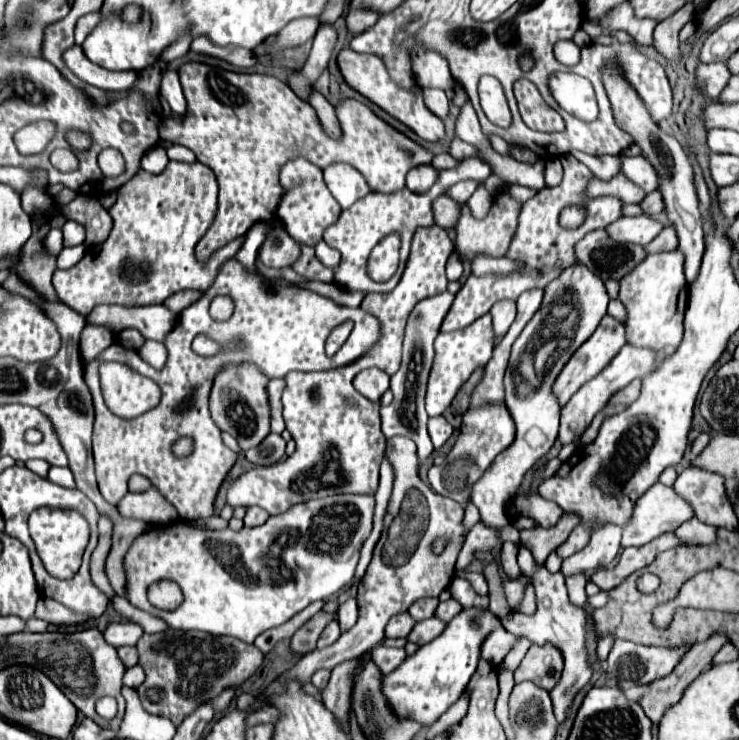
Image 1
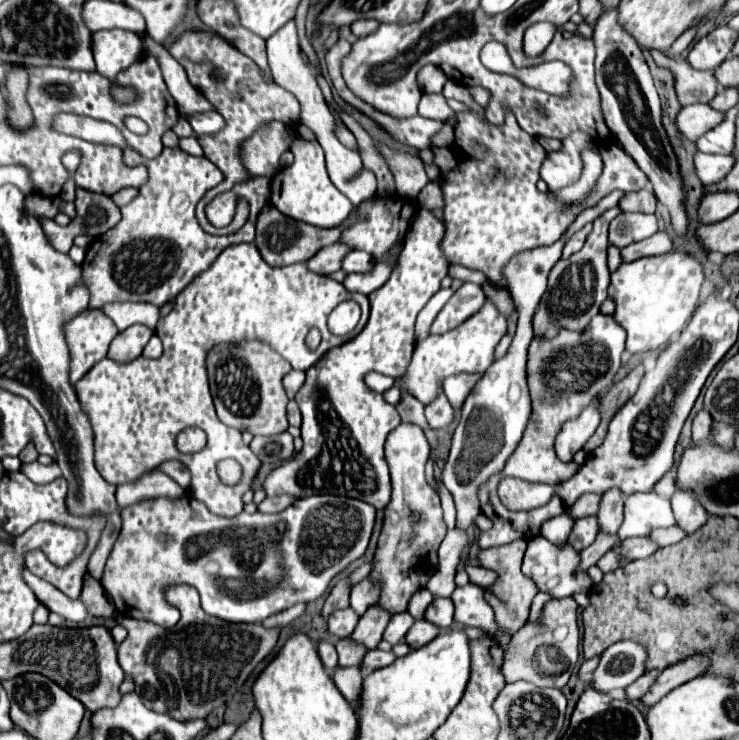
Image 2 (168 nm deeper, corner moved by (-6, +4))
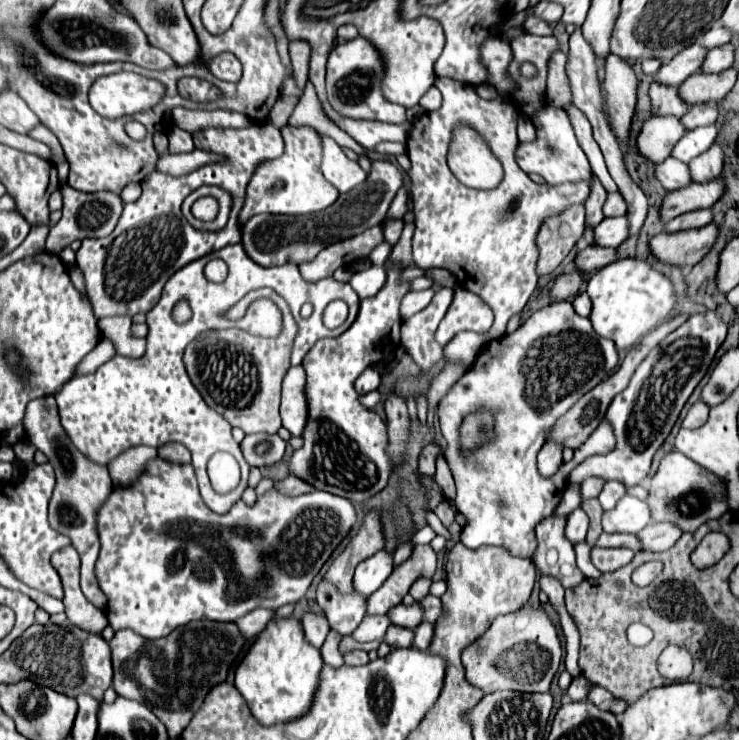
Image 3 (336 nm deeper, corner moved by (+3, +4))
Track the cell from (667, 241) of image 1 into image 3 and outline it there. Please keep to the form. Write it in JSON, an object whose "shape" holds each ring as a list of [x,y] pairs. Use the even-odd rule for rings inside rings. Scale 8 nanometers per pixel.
{"shape":[[[585,247],[583,251],[579,251],[579,255],[575,257],[575,263],[579,269],[587,269],[587,271],[597,271],[603,269],[605,265],[617,261],[619,257],[619,249],[609,249],[609,247]]]}

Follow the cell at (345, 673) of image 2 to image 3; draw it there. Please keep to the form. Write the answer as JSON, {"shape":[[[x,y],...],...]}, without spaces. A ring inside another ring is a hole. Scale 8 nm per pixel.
{"shape":[[[329,631],[327,641],[325,641],[325,643],[323,643],[323,647],[321,647],[323,661],[325,661],[327,665],[331,665],[333,669],[339,669],[339,667],[343,667],[343,665],[345,665],[343,657],[341,657],[341,653],[339,653],[339,649],[337,649],[339,641],[341,641],[341,635],[339,635],[339,633],[335,633],[335,631]]]}

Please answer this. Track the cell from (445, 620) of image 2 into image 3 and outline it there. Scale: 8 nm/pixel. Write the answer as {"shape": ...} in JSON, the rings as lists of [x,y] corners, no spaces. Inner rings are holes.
{"shape":[[[413,603],[413,605],[397,605],[391,609],[391,613],[387,613],[391,617],[391,623],[393,625],[401,625],[401,627],[409,627],[409,629],[415,629],[421,621],[423,621],[423,607],[421,603]]]}

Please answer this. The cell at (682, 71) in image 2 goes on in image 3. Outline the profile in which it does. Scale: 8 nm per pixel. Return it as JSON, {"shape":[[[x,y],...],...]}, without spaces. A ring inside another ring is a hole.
{"shape":[[[657,81],[651,83],[649,89],[651,103],[653,103],[653,115],[677,115],[683,117],[689,109],[689,105],[679,97],[679,87],[665,87]]]}

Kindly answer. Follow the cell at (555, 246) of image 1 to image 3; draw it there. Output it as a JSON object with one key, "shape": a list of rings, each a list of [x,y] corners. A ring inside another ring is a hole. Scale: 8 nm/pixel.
{"shape":[[[443,287],[435,293],[433,301],[423,311],[403,321],[401,343],[403,347],[409,349],[411,357],[415,359],[415,363],[421,367],[423,373],[427,373],[433,365],[437,365],[437,361],[443,355],[443,349],[435,345],[433,335],[441,319],[445,317],[451,301],[453,301],[453,289]]]}

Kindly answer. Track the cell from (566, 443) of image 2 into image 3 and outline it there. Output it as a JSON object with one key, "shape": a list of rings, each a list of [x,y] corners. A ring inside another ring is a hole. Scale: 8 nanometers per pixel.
{"shape":[[[547,441],[537,455],[537,467],[543,477],[551,477],[563,463],[563,445],[557,441]]]}

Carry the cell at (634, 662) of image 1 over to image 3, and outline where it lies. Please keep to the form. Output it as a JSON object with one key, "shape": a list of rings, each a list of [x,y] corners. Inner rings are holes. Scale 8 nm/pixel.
{"shape":[[[579,675],[579,677],[573,679],[571,687],[567,689],[567,697],[569,697],[571,701],[583,701],[583,699],[587,697],[589,689],[593,689],[593,687],[595,687],[595,685],[591,685],[591,681],[587,681],[587,677]]]}

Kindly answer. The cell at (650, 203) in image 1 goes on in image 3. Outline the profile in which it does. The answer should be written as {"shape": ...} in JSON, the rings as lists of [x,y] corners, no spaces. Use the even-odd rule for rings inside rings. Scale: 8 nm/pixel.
{"shape":[[[609,193],[605,207],[603,207],[605,217],[617,217],[617,215],[625,215],[627,213],[627,203],[623,199],[621,193]]]}

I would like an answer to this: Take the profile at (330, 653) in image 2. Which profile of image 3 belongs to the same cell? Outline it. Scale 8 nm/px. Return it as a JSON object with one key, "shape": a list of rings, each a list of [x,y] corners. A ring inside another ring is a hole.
{"shape":[[[307,613],[301,623],[303,623],[303,631],[305,631],[307,641],[309,641],[313,647],[321,649],[323,641],[327,639],[327,633],[329,633],[329,623],[327,623],[325,615]]]}

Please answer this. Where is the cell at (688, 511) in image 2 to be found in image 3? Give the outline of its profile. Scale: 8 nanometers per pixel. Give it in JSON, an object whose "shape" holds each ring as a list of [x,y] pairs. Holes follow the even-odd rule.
{"shape":[[[661,521],[661,523],[651,523],[651,525],[647,525],[647,527],[639,533],[639,539],[641,539],[645,551],[665,551],[665,549],[669,549],[681,535],[683,535],[683,531],[681,531],[677,525],[671,525],[669,521]]]}

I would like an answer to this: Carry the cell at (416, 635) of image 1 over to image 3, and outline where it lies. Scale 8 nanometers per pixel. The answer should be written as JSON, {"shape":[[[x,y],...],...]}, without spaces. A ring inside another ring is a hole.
{"shape":[[[391,625],[385,635],[385,643],[389,643],[393,649],[395,647],[411,647],[413,645],[413,629],[403,629],[399,625]]]}

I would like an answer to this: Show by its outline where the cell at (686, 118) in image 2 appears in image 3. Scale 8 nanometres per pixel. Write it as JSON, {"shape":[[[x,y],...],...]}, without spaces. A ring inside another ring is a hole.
{"shape":[[[675,115],[651,117],[641,129],[637,137],[637,145],[641,155],[645,155],[655,163],[663,163],[685,133],[687,129],[681,123],[681,117],[675,117]]]}

